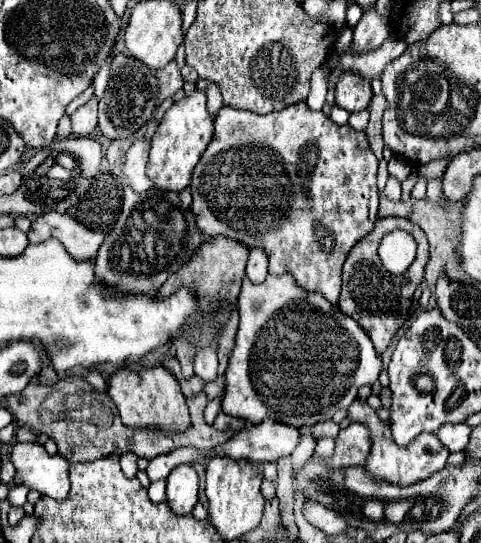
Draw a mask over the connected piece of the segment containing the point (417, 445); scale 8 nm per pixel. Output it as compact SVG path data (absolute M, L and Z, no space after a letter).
M356 399L350 406L350 413L352 421L365 423L370 427L370 433L372 433L372 451L368 455L368 461L366 461L366 471L374 477L374 479L380 479L380 481L388 481L388 483L394 483L394 485L412 485L412 483L418 483L434 473L438 473L444 465L446 465L446 459L450 455L448 449L444 449L444 445L440 445L438 437L434 433L420 433L412 443L400 447L394 443L392 435L390 435L390 427L388 423L382 423L376 415L376 409L368 407L366 402L362 402Z

